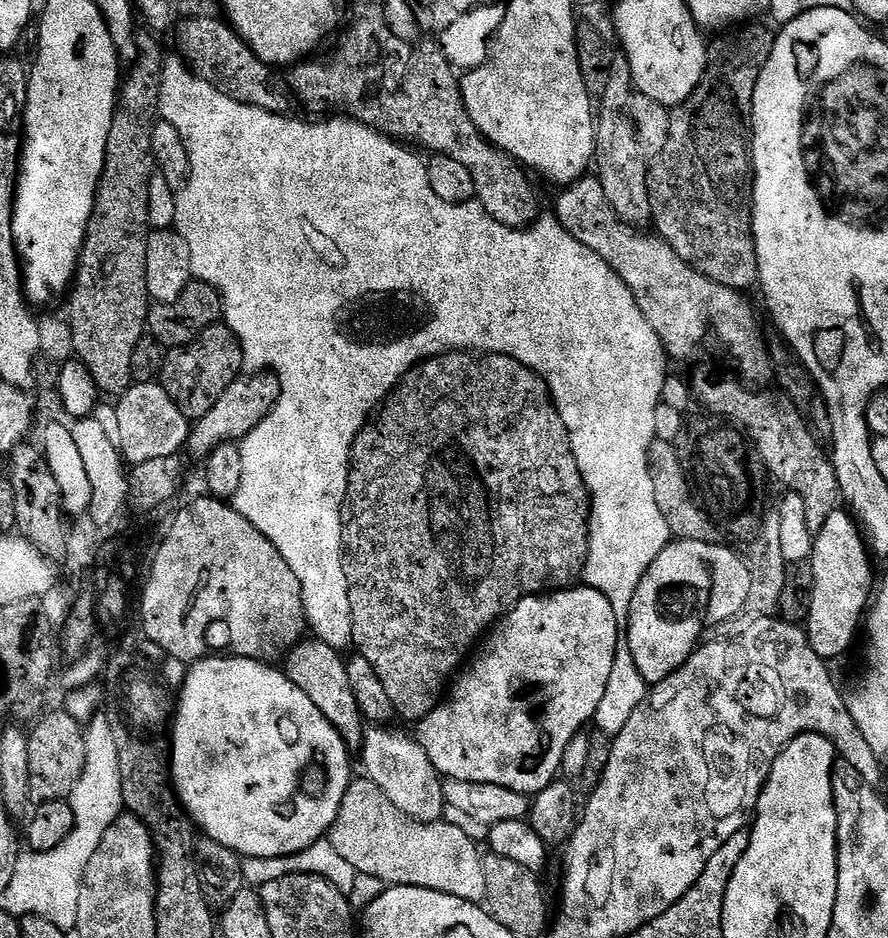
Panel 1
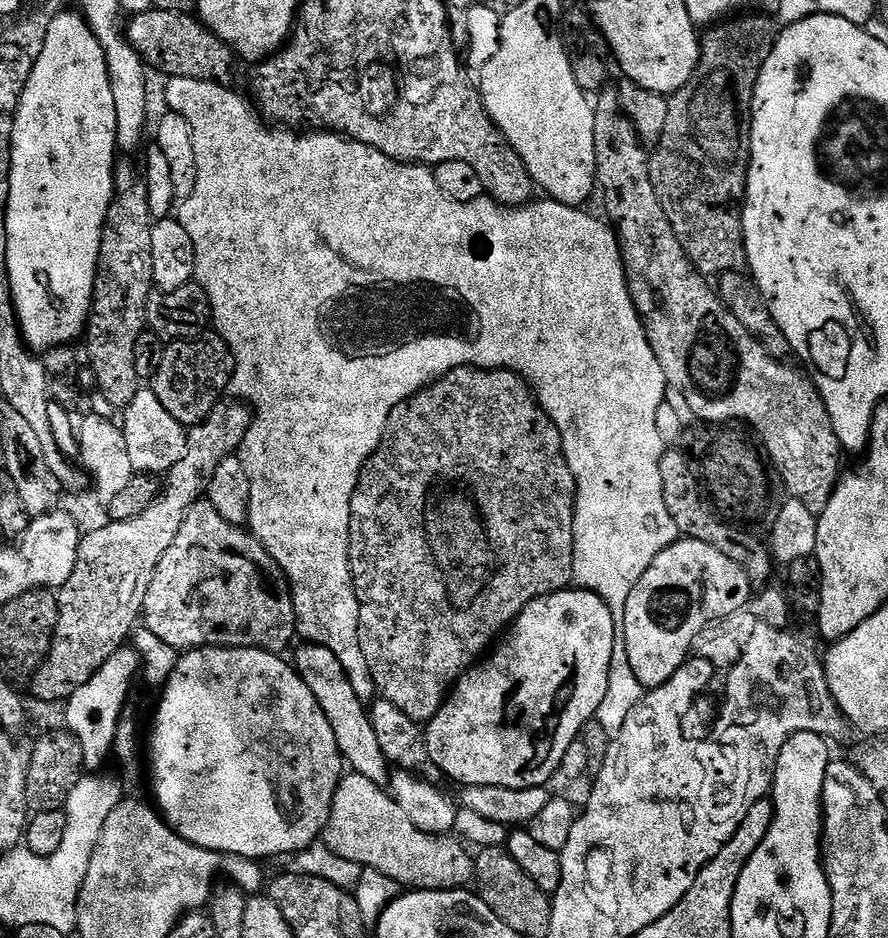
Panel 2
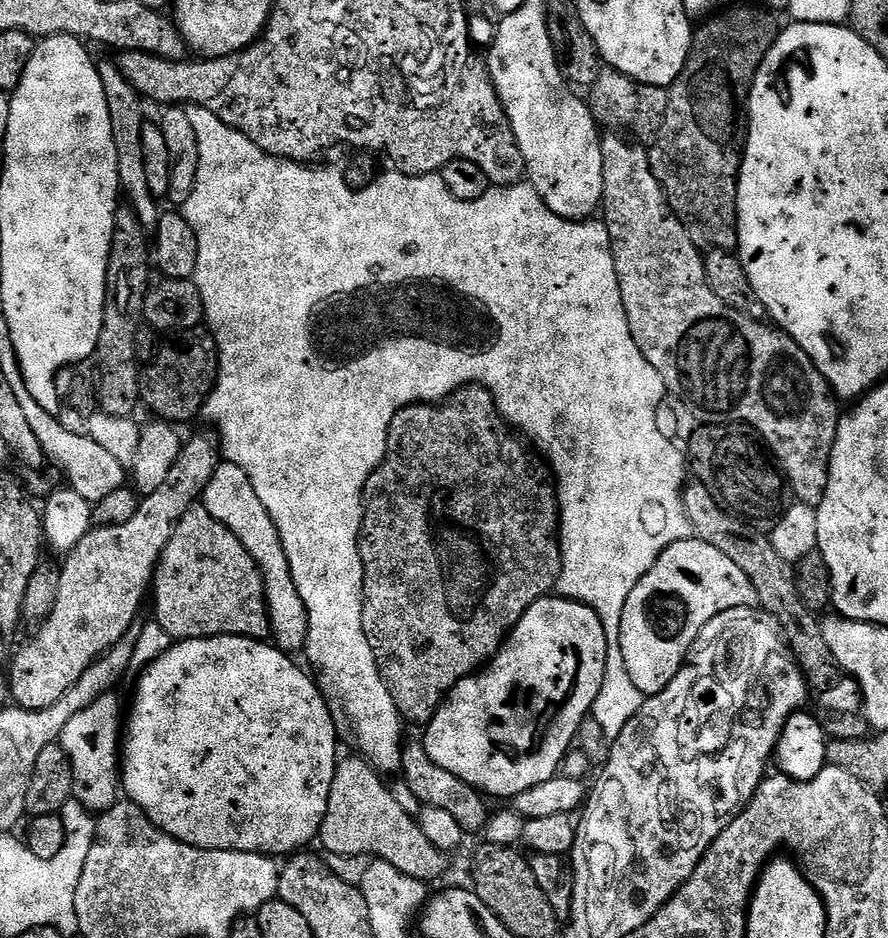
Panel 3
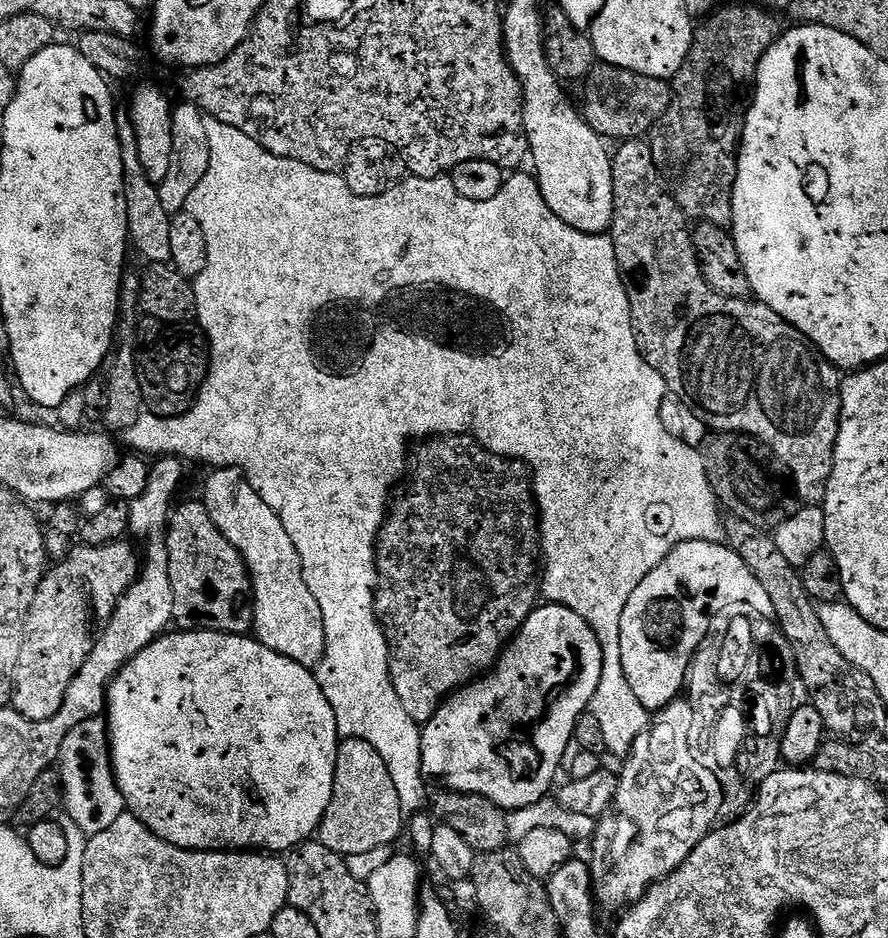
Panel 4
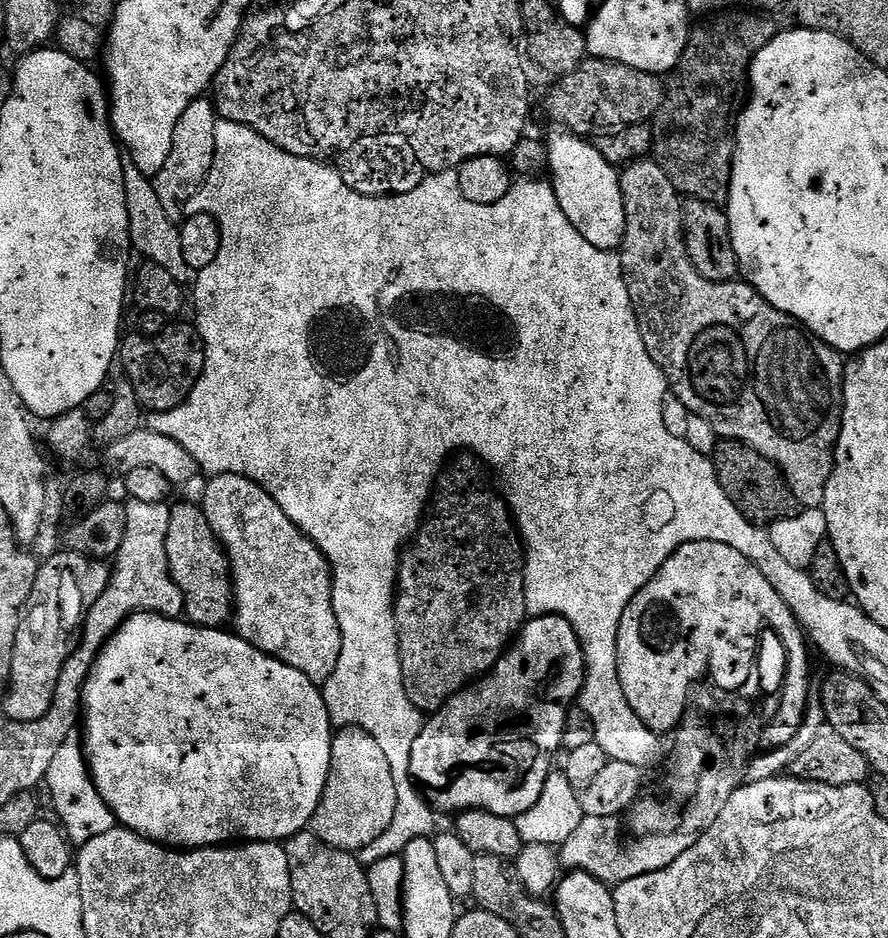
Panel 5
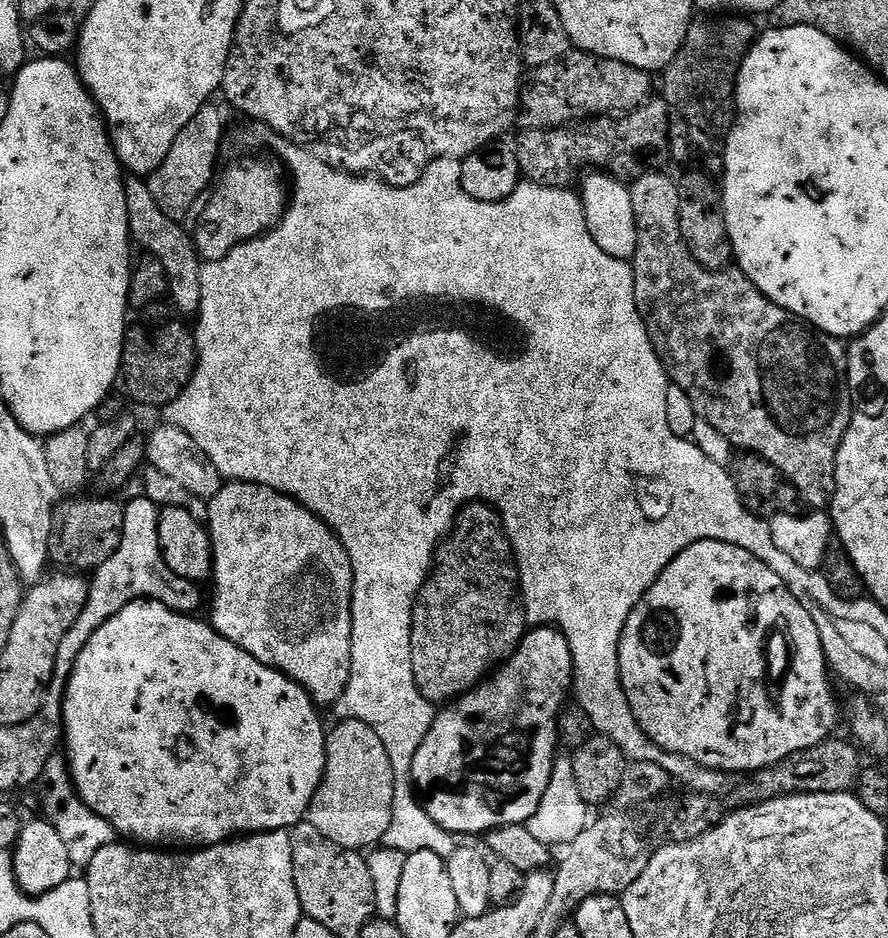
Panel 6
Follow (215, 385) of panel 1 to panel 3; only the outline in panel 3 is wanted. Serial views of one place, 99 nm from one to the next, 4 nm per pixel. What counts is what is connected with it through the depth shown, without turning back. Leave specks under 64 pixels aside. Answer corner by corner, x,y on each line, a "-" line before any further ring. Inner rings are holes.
193,330
187,334
177,335
148,365
143,365
140,377
140,398
157,412
159,419
164,422
188,420
211,397
218,371
218,353
216,339
204,330

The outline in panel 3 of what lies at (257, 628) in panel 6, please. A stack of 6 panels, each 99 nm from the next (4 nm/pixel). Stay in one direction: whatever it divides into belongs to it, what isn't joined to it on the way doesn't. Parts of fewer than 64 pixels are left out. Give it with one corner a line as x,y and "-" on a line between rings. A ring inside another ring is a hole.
222,462
210,478
210,486
206,486
202,497
202,507
218,522
222,522
246,546
246,550
260,565
264,575
264,597
268,599
268,618
272,622
271,635
275,647
289,653
303,649
308,643
308,611
296,589
292,571
288,565
288,556
284,553
284,543
280,540
280,532
276,529
272,515
262,506
246,470
237,464

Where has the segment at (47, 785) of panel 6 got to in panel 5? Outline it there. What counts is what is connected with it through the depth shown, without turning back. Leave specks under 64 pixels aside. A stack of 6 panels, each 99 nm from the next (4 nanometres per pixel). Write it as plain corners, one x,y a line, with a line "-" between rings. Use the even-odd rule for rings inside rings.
73,734
58,746
54,758
50,761
50,770
46,777
48,792
52,795
52,808
56,811
55,819
65,836
73,845
79,846
106,834
106,830
114,830
118,826
116,815
106,806
104,799
98,794
92,782
92,772
84,755
84,746
79,735

